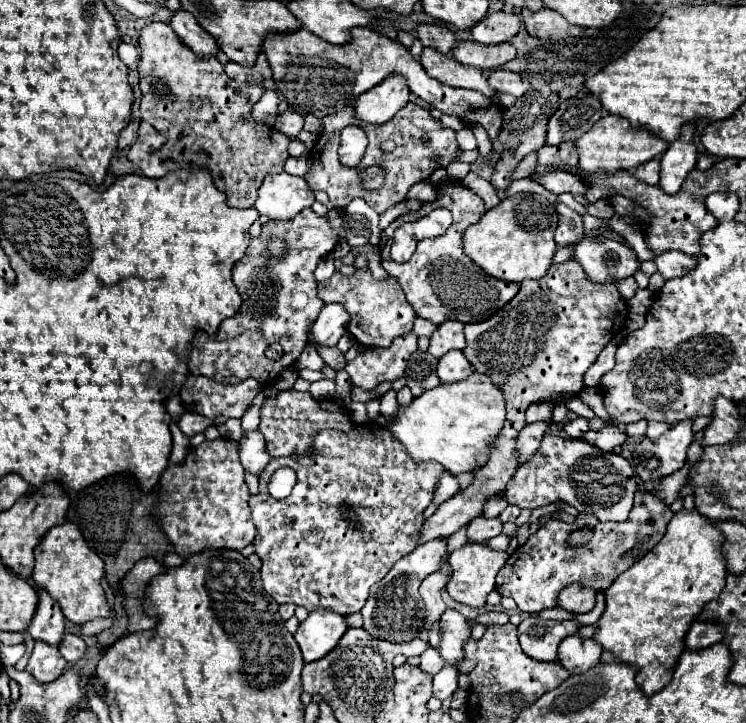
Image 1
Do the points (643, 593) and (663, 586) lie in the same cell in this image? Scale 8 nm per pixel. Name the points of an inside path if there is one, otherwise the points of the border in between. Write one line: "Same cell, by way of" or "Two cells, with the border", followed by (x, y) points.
Same cell, by way of (653, 591)

